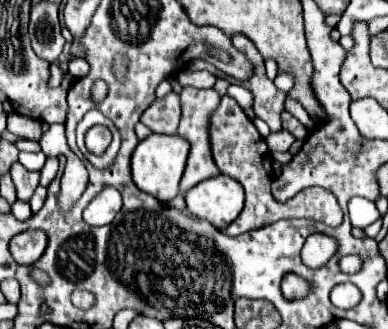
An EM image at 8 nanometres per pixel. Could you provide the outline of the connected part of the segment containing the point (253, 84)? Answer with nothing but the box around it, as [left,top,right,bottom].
[233,35,287,131]

